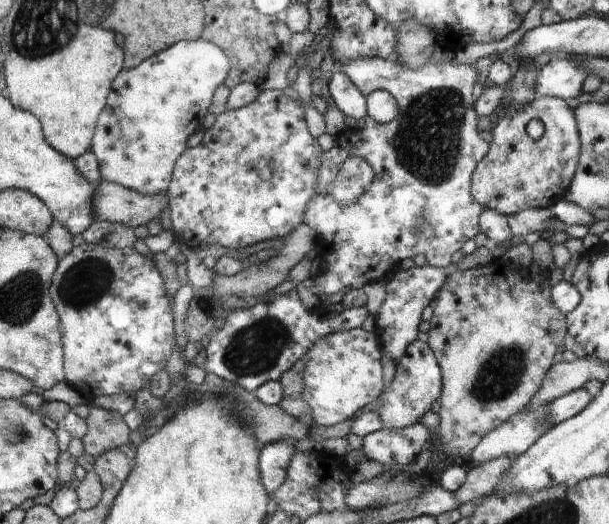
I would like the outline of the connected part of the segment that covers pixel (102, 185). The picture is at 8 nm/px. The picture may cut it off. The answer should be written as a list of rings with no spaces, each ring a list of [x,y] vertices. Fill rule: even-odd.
[[[103,180],[97,185],[94,195],[93,216],[97,221],[110,221],[111,223],[122,223],[128,227],[145,225],[160,216],[164,207],[167,206],[165,195],[142,195],[132,191],[119,183]]]

